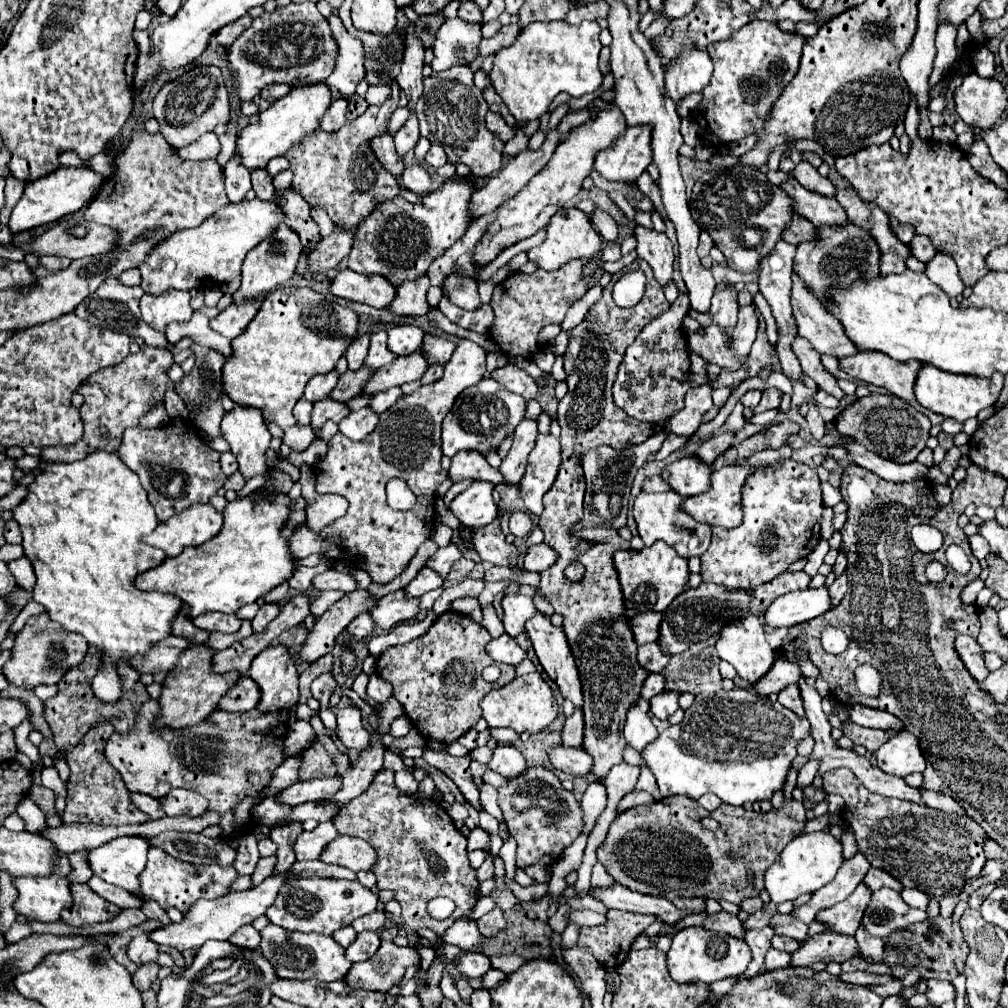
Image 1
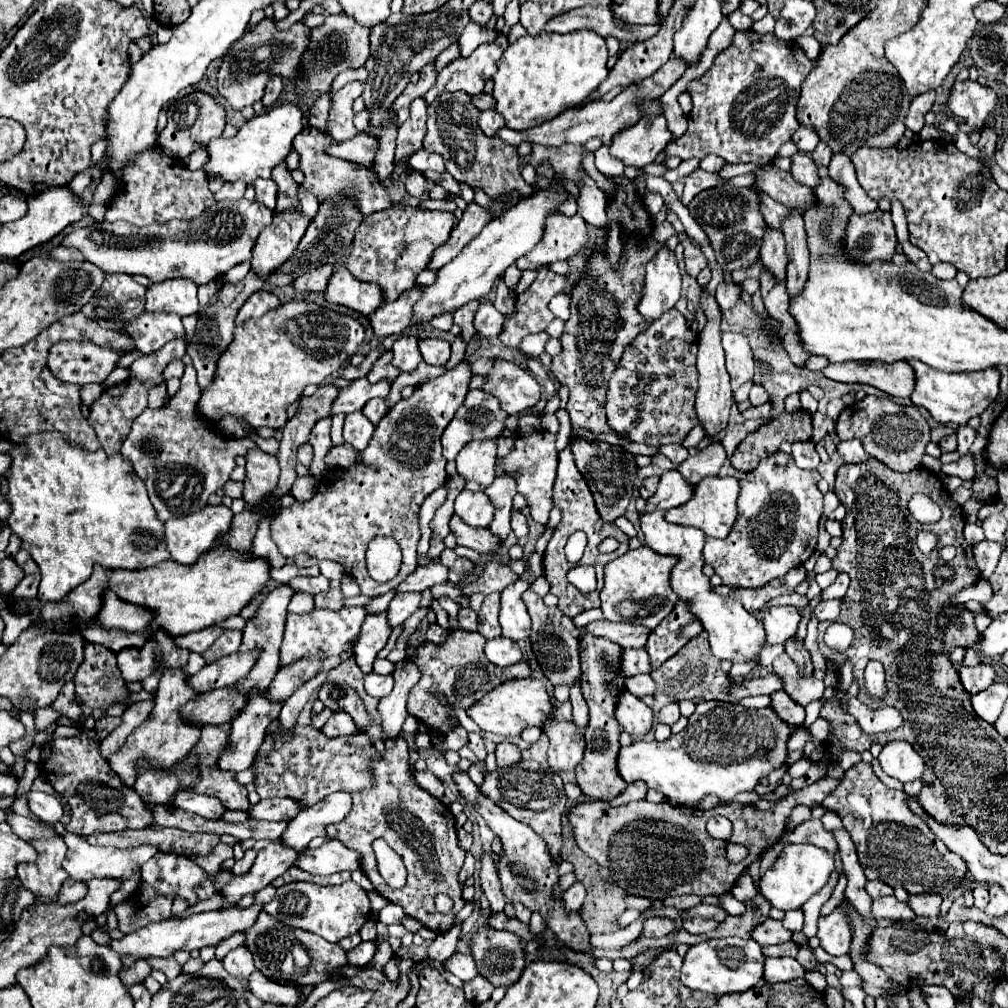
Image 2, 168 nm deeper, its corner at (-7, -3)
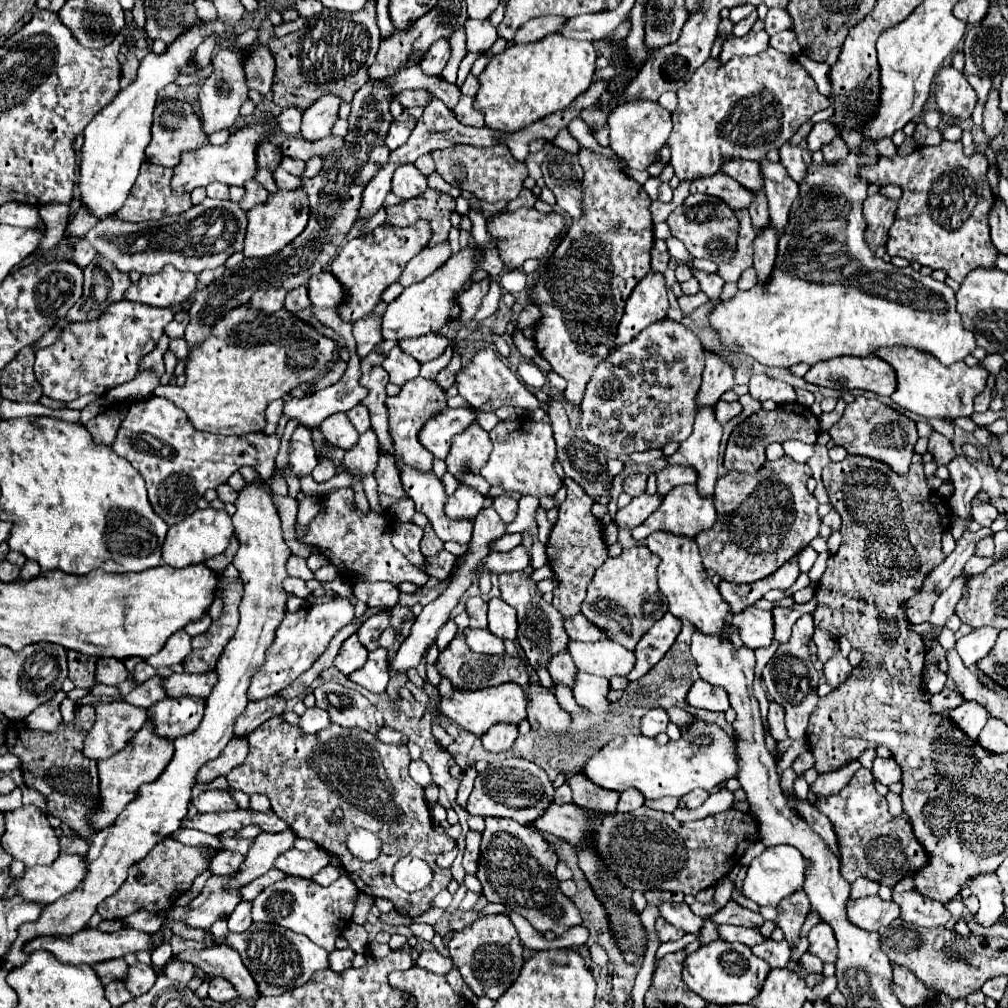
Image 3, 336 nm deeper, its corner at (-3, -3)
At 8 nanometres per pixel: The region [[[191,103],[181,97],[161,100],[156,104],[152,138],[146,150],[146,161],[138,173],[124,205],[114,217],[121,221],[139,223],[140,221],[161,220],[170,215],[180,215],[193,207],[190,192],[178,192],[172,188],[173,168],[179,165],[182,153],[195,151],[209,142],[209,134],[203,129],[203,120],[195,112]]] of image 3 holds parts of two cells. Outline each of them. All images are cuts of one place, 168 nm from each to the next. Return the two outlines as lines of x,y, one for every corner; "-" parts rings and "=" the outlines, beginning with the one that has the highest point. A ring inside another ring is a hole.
179,96
161,100
156,104
152,124
152,138
146,150
146,161
163,167
174,168
179,165
182,153
195,151
208,144
209,134
203,129
201,116
193,108
191,103
186,103
=
149,161
142,163
137,179
124,205
119,208
114,217
121,221
139,223
140,221
161,220
170,215
180,215
193,207
190,192
178,192
172,188
173,168
163,167

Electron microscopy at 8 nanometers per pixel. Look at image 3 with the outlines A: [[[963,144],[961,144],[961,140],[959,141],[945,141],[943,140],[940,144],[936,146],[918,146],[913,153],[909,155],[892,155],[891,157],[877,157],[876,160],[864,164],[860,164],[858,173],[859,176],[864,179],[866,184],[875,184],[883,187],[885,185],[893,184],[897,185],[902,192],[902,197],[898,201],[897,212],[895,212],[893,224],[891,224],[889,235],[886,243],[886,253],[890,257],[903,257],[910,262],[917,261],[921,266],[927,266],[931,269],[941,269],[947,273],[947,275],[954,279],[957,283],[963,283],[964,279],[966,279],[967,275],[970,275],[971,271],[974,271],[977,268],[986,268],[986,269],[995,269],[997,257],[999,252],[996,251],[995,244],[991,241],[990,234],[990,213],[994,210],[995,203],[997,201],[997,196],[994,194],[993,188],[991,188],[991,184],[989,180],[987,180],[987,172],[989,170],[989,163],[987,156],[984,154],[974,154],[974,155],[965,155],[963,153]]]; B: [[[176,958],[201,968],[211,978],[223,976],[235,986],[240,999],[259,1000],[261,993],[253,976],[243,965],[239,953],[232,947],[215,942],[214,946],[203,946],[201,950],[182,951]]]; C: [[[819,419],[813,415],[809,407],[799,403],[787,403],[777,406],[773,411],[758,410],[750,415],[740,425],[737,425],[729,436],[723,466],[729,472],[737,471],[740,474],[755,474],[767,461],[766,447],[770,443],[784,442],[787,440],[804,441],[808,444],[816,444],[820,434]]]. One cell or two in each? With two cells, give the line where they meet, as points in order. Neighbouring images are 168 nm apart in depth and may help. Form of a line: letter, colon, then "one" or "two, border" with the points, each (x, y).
A: one
B: one
C: one

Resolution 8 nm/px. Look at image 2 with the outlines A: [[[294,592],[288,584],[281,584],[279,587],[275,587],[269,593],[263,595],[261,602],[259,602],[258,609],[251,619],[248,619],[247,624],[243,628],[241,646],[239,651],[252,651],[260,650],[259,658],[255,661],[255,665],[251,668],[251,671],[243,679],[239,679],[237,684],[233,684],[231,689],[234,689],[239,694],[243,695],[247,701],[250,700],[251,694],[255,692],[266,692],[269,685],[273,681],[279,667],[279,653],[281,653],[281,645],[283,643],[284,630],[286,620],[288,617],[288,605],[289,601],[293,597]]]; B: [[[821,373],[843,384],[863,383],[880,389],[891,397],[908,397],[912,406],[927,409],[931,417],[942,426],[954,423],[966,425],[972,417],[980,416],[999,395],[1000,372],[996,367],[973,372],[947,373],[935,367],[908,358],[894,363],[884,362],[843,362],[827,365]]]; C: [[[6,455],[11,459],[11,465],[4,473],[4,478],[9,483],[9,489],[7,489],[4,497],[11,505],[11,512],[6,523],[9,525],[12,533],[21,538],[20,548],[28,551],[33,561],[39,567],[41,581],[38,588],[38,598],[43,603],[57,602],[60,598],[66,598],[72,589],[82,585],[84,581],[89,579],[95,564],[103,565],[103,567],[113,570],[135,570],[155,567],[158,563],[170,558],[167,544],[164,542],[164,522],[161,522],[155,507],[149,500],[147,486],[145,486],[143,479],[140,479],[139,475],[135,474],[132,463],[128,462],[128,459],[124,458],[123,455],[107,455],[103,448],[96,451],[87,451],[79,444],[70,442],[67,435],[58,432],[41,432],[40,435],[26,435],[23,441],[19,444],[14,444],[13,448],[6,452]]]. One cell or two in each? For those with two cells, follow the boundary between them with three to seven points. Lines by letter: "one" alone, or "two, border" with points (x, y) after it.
A: one
B: two, border (906, 361), (912, 368), (914, 375), (914, 384), (909, 397)
C: one

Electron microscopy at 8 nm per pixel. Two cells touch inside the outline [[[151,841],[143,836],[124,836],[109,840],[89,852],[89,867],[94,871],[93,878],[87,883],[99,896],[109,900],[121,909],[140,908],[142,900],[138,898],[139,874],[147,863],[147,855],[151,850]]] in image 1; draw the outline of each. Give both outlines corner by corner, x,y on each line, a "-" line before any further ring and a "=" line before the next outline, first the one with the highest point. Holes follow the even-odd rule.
124,836
109,840
89,852
89,867
102,881
138,896
139,874
147,863
151,841
143,836
=
93,875
93,878
90,878
87,884
94,892
98,893
99,896
109,900
111,904
118,905
121,909
140,908
140,906
143,906
143,901
139,899
138,896
117,887
115,884
102,881
102,879
96,875

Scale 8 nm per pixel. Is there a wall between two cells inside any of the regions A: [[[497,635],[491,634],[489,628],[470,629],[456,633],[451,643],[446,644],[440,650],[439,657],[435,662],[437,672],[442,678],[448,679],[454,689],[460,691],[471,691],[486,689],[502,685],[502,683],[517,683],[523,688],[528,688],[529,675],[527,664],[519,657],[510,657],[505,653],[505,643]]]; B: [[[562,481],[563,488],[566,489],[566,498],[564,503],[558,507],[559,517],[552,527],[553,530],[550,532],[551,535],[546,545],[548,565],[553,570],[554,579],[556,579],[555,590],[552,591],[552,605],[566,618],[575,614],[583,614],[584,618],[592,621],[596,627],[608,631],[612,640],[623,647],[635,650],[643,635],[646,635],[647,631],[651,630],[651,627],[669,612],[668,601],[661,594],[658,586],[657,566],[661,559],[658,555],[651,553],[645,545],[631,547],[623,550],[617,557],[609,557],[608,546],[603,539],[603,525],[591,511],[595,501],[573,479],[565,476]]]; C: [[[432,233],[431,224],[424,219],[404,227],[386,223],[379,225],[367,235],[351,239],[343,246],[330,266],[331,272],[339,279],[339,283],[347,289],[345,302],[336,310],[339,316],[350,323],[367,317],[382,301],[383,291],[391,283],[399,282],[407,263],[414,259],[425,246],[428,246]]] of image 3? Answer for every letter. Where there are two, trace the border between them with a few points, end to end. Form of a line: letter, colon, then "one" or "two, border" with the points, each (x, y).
A: two, border (462, 632), (466, 644), (475, 652), (496, 656), (506, 654)
B: two, border (609, 557), (594, 571), (580, 604), (580, 613)
C: one

